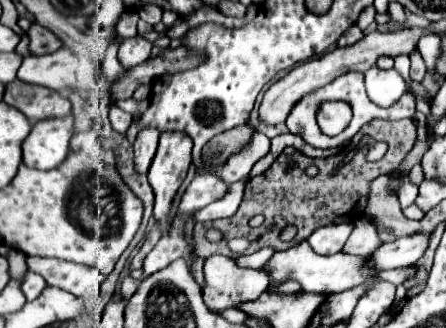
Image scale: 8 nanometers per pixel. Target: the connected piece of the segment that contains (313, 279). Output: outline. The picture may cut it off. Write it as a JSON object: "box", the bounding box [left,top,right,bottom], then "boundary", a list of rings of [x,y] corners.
{"box":[262,241,366,293],"boundary":[[[306,241],[290,247],[288,251],[274,253],[262,269],[270,275],[272,283],[298,281],[304,291],[314,291],[314,293],[340,293],[360,285],[362,279],[366,277],[366,273],[362,271],[362,257],[346,255],[346,253],[324,257],[324,255],[318,255]]]}

